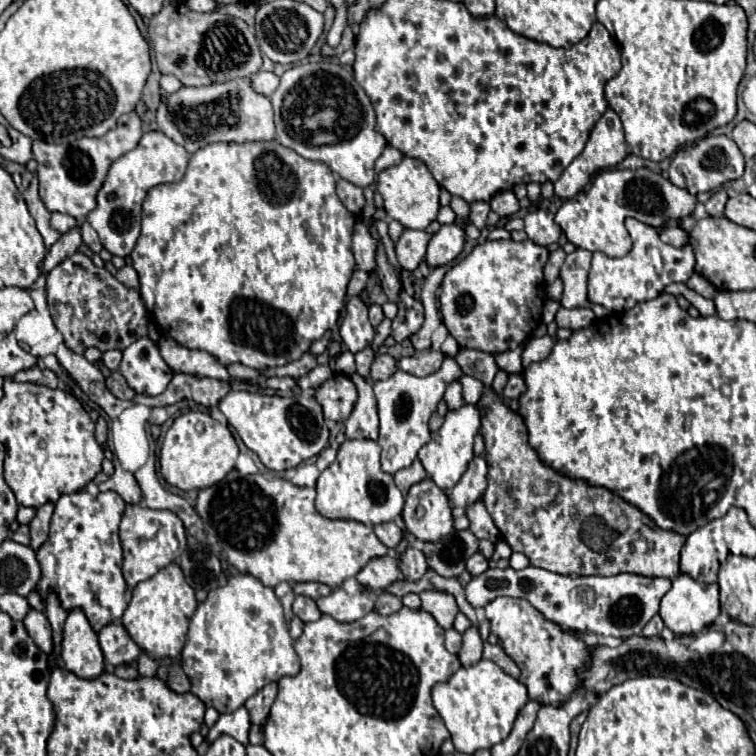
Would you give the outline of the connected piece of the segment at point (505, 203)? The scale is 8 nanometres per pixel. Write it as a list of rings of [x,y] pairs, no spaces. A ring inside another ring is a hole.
[[[502,191],[502,193],[492,197],[490,207],[500,217],[512,217],[518,211],[518,199],[516,199],[516,195],[512,191]]]

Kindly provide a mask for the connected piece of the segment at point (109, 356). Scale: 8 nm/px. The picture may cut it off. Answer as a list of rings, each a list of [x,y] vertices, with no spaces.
[[[106,351],[106,353],[102,355],[102,363],[104,363],[108,369],[112,369],[112,371],[116,371],[116,369],[120,367],[120,361],[122,361],[122,353],[120,353],[120,351]]]

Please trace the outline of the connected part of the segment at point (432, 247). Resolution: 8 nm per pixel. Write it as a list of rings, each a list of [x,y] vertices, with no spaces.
[[[458,223],[442,225],[436,235],[432,235],[428,243],[428,253],[426,253],[426,263],[430,267],[440,267],[452,263],[464,249],[466,233]]]

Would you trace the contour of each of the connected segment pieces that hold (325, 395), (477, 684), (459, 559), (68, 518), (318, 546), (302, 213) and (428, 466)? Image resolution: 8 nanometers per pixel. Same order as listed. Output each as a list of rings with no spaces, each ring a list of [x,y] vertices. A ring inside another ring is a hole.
[[[334,373],[316,389],[316,401],[324,409],[324,417],[332,421],[346,421],[358,399],[356,387],[350,377]]]
[[[482,659],[472,667],[458,669],[446,683],[434,687],[432,699],[452,735],[456,751],[472,755],[506,739],[518,711],[528,703],[528,693],[520,681],[506,675],[496,663]]]
[[[454,531],[438,543],[424,543],[424,555],[438,575],[458,577],[466,569],[466,559],[478,551],[478,537],[470,531]]]
[[[86,491],[62,495],[54,507],[50,537],[38,549],[42,567],[38,591],[42,597],[52,589],[58,593],[66,611],[74,607],[84,609],[94,631],[100,631],[106,623],[120,621],[132,597],[130,587],[126,587],[126,581],[122,579],[122,545],[118,539],[124,507],[126,503],[114,491],[98,493],[96,497]]]
[[[232,469],[220,483],[198,491],[196,511],[204,523],[204,533],[208,539],[218,539],[218,545],[228,555],[228,563],[240,573],[258,577],[266,587],[276,587],[282,581],[320,581],[330,583],[330,587],[340,587],[346,579],[356,577],[372,557],[388,553],[388,547],[380,543],[370,527],[358,521],[320,515],[314,507],[314,489],[296,487],[282,477],[266,477],[262,473],[240,477],[240,473]]]
[[[248,141],[248,143],[210,143],[198,149],[190,161],[186,175],[176,183],[162,183],[148,191],[142,203],[142,233],[132,251],[132,265],[140,275],[140,295],[148,309],[150,319],[156,323],[160,333],[170,335],[184,347],[208,351],[222,365],[240,361],[252,369],[266,369],[276,365],[286,365],[300,359],[314,341],[318,341],[328,329],[338,323],[340,311],[344,307],[346,285],[354,273],[352,255],[352,227],[356,217],[342,207],[336,195],[336,181],[330,167],[322,161],[310,161],[300,157],[294,149],[280,145],[278,141]]]
[[[464,405],[458,411],[448,411],[444,425],[432,433],[432,441],[426,443],[420,451],[418,451],[418,459],[422,461],[426,473],[430,475],[430,479],[440,487],[440,489],[452,489],[460,477],[464,475],[464,471],[468,469],[468,463],[472,461],[474,453],[472,453],[472,443],[474,437],[480,429],[480,413],[474,405]]]

